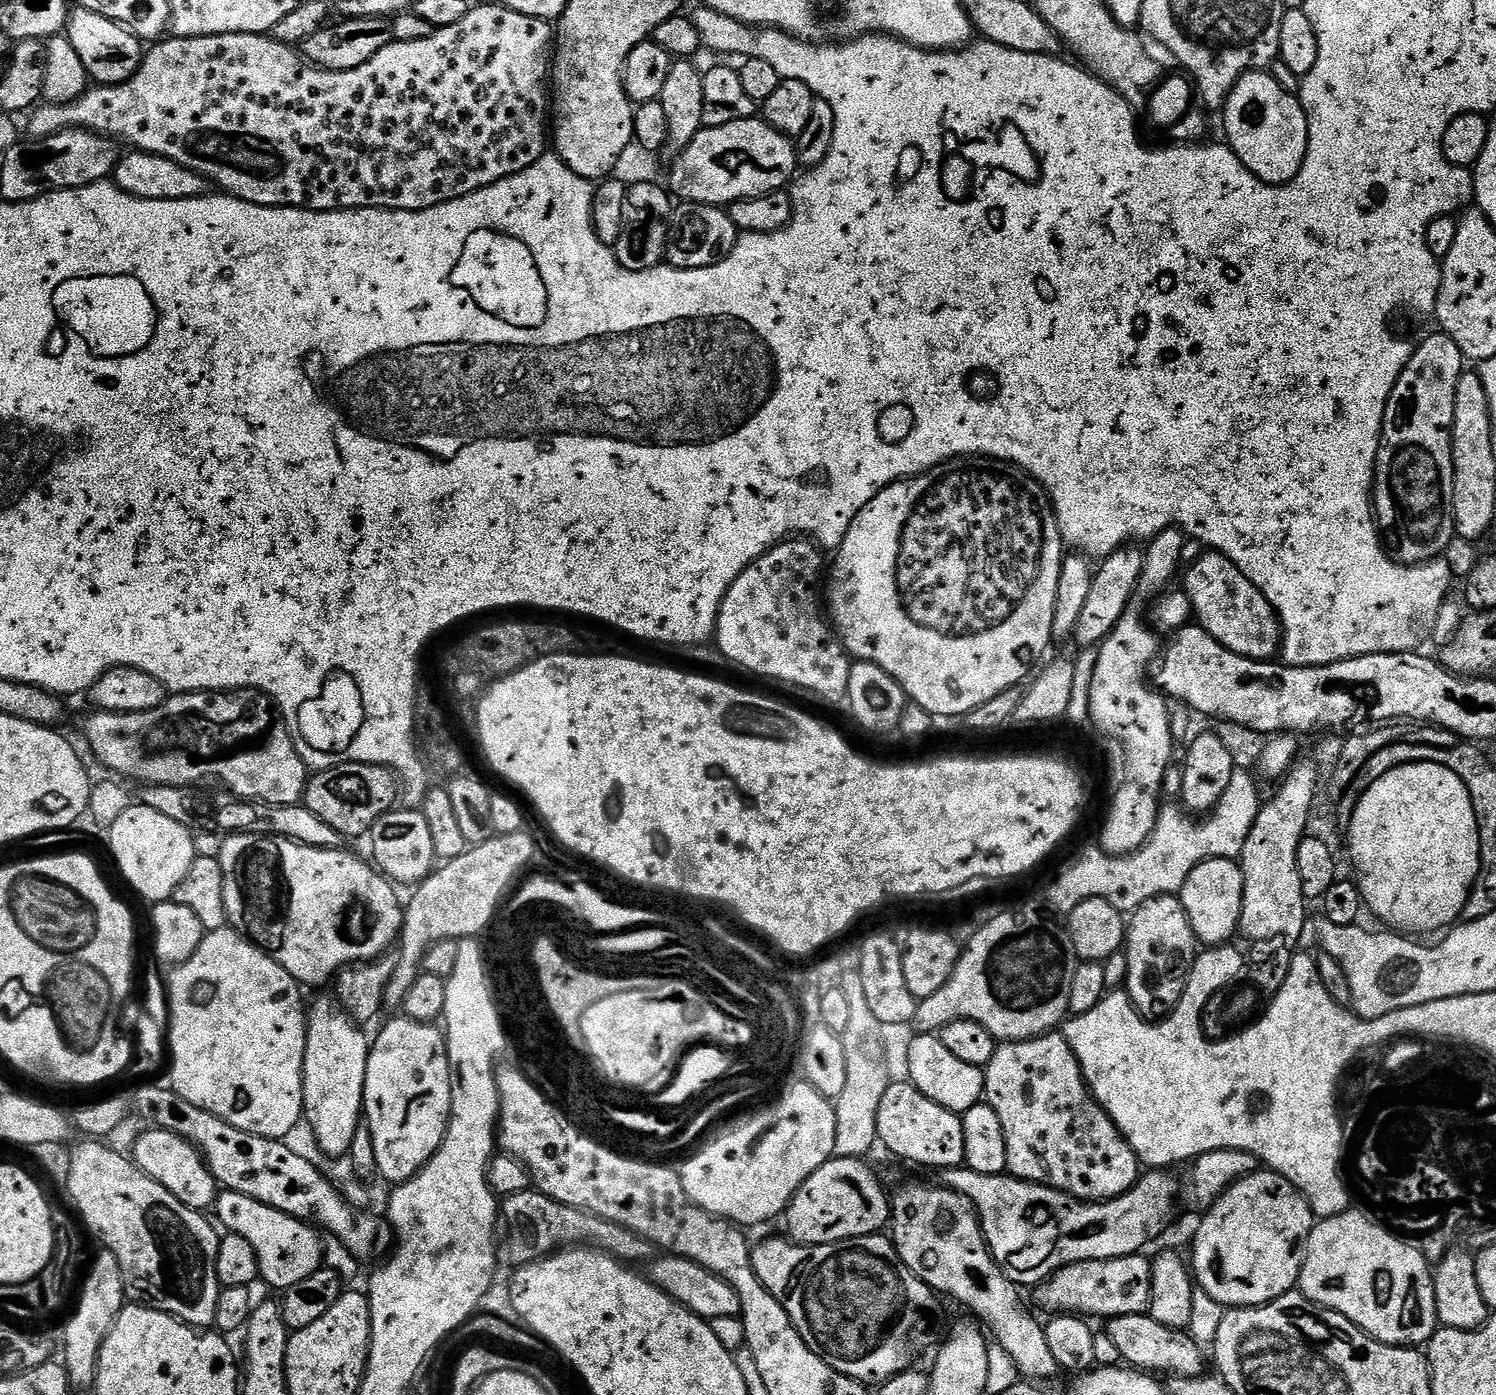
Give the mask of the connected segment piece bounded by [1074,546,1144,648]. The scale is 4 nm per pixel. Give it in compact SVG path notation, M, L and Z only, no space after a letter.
M1125 546L1118 549L1114 555L1105 556L1099 561L1090 582L1090 595L1086 597L1086 603L1082 614L1078 618L1078 626L1074 633L1074 640L1080 648L1092 648L1098 646L1114 630L1118 618L1127 610L1132 597L1136 595L1138 578L1142 574L1144 553L1136 546Z

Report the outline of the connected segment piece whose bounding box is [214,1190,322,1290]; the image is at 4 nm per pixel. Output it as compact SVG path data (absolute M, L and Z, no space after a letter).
M227 1190L217 1195L215 1212L215 1219L220 1219L231 1235L241 1236L250 1242L260 1267L259 1279L265 1280L270 1287L277 1290L289 1288L294 1286L294 1282L302 1282L302 1278L310 1278L310 1274L322 1267L322 1240L316 1237L317 1229L311 1223L282 1210L274 1210L274 1206L266 1206L246 1194Z

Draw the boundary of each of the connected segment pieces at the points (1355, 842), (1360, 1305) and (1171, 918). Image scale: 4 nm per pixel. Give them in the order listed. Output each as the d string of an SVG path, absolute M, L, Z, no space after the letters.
M1403 764L1390 770L1390 774L1382 774L1382 778L1378 778L1378 782L1374 782L1374 786L1370 786L1370 790L1366 790L1366 794L1360 796L1356 809L1352 811L1352 821L1346 825L1346 849L1352 859L1354 881L1360 889L1363 907L1368 912L1372 911L1384 923L1381 925L1385 929L1409 938L1421 938L1420 936L1426 935L1427 932L1436 932L1439 928L1451 929L1463 917L1468 895L1471 894L1476 876L1480 872L1478 818L1474 814L1474 806L1470 802L1470 794L1466 790L1462 778L1458 778L1458 774L1454 774L1454 770L1441 764Z
M1360 1210L1343 1212L1340 1216L1331 1216L1328 1220L1320 1220L1313 1227L1309 1234L1304 1248L1304 1264L1300 1268L1300 1278L1298 1281L1299 1291L1303 1292L1307 1300L1313 1300L1322 1308L1329 1308L1354 1322L1367 1336L1372 1336L1375 1340L1381 1340L1383 1344L1395 1344L1397 1346L1424 1346L1431 1340L1437 1330L1438 1321L1436 1318L1436 1295L1434 1294L1434 1272L1429 1261L1424 1259L1415 1243L1407 1244L1395 1231L1389 1230L1385 1225L1377 1223L1369 1215Z
M1179 895L1150 898L1131 913L1126 924L1126 951L1128 954L1128 979L1126 991L1132 1005L1145 1018L1163 1018L1176 1009L1176 1003L1182 998L1184 987L1188 984L1196 960L1198 941L1190 926L1190 918L1182 906Z

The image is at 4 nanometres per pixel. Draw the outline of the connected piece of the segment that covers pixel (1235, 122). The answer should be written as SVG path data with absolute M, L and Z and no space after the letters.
M1271 71L1247 72L1238 78L1222 115L1228 147L1264 184L1288 184L1302 170L1308 149L1308 115L1297 97L1278 86Z

